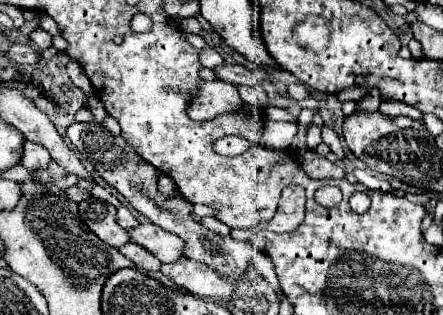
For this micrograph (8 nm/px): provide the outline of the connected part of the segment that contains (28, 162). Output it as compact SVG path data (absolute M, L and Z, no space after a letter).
M25 140L25 146L23 146L23 158L21 158L21 164L27 168L27 170L45 170L51 162L51 156L49 152L39 146L39 144L33 144L29 140Z

